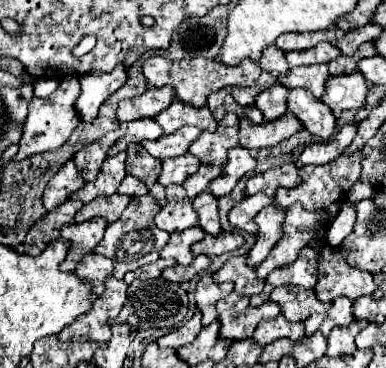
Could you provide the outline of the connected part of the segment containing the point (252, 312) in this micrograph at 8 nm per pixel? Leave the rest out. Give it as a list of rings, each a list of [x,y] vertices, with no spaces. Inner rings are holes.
[[[231,293],[217,303],[217,311],[223,339],[247,339],[253,335],[259,321],[277,317],[281,309],[273,301],[265,301],[259,307],[251,307],[249,297]]]

